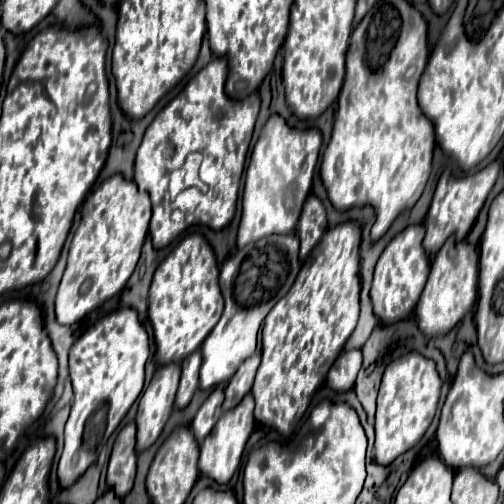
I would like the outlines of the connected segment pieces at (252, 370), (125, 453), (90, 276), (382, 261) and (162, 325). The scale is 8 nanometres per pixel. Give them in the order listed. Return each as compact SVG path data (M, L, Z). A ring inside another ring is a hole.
M256 353L256 355L248 357L238 367L238 371L234 373L234 377L230 379L230 383L224 389L226 391L226 399L224 399L224 405L222 405L224 411L236 407L242 401L242 397L252 389L252 383L254 383L254 375L256 375L258 365L260 365L260 355Z
M128 423L120 429L114 447L112 447L112 455L110 455L110 463L108 463L108 487L114 489L114 493L118 497L124 497L134 483L134 475L136 475L136 425Z
M116 173L86 197L80 211L82 219L74 233L66 271L56 295L56 319L62 325L80 321L126 285L138 263L140 247L148 236L150 197L142 193L134 181Z
M408 225L386 245L386 249L382 251L374 267L374 281L372 281L370 297L372 297L374 315L384 325L390 325L408 317L410 311L416 307L416 301L424 289L424 281L430 269L430 259L422 247L422 239L424 239L424 227Z
M190 233L156 267L150 285L148 317L154 329L156 361L160 365L180 363L192 351L196 351L218 323L222 309L224 299L218 287L216 255L210 243L200 233Z

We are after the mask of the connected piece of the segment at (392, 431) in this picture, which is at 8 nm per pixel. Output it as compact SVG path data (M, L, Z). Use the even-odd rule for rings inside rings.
M410 351L388 363L378 391L376 411L376 443L374 453L380 465L390 465L398 455L414 447L434 419L440 397L440 375L436 363L416 351Z

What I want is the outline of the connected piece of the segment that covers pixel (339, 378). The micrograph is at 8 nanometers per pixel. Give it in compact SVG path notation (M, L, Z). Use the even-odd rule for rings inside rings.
M360 349L342 351L328 371L328 379L326 379L328 387L332 387L334 391L348 391L350 387L354 387L360 365L362 365Z

